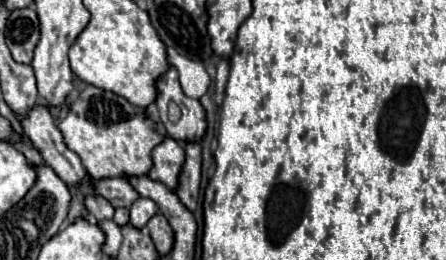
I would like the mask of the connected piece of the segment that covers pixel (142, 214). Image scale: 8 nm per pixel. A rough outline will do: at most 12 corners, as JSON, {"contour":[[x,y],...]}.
{"contour":[[136,199],[130,211],[132,225],[144,227],[158,207],[152,199]]}

